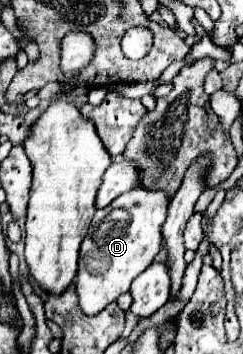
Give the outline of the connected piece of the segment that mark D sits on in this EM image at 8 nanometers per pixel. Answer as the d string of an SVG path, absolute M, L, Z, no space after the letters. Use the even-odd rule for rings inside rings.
M138 186L94 214L88 236L80 248L80 268L76 276L76 294L84 314L98 314L104 306L116 302L120 294L130 290L132 280L152 264L164 244L162 224L168 214L168 204L168 192ZM118 210L126 214L118 214Z

